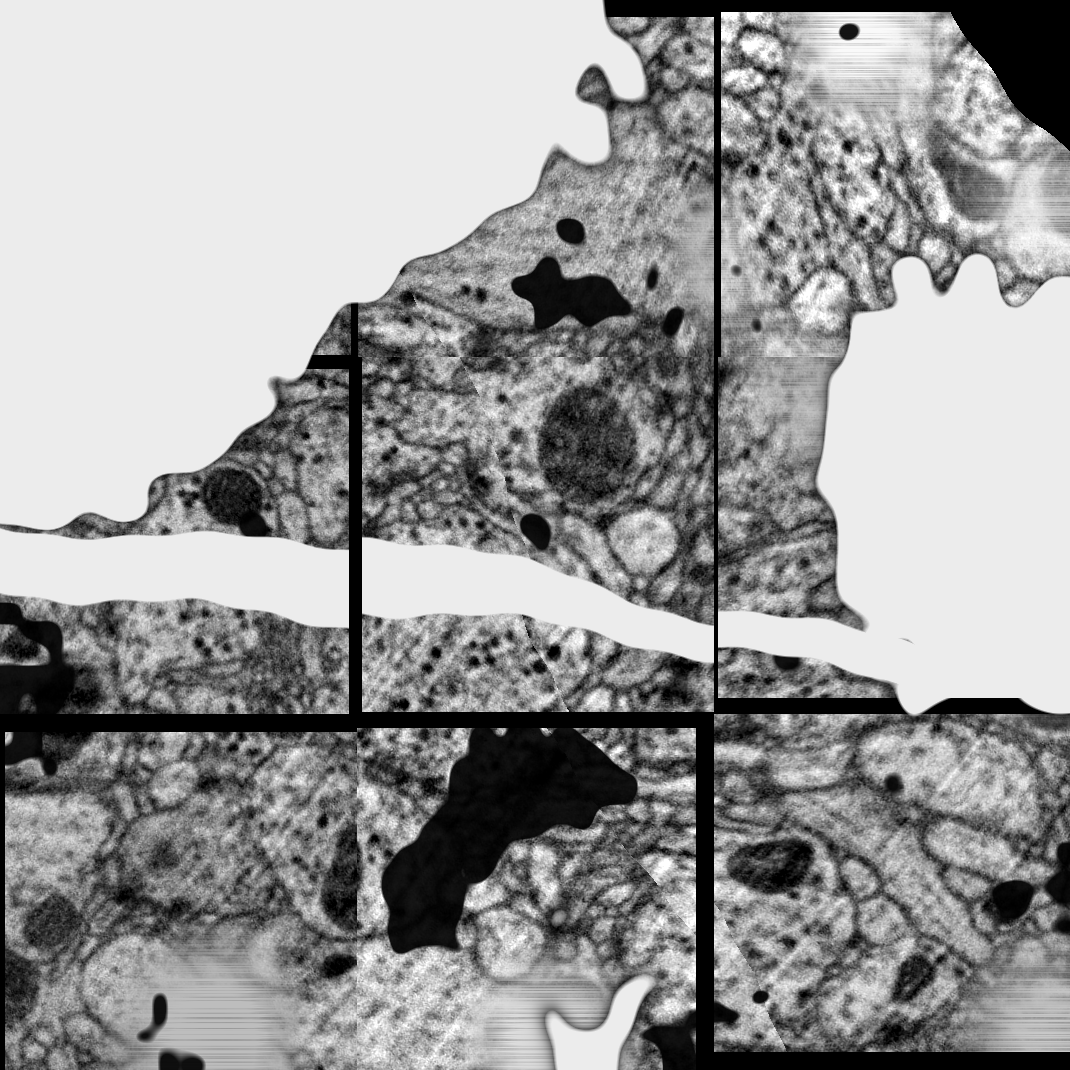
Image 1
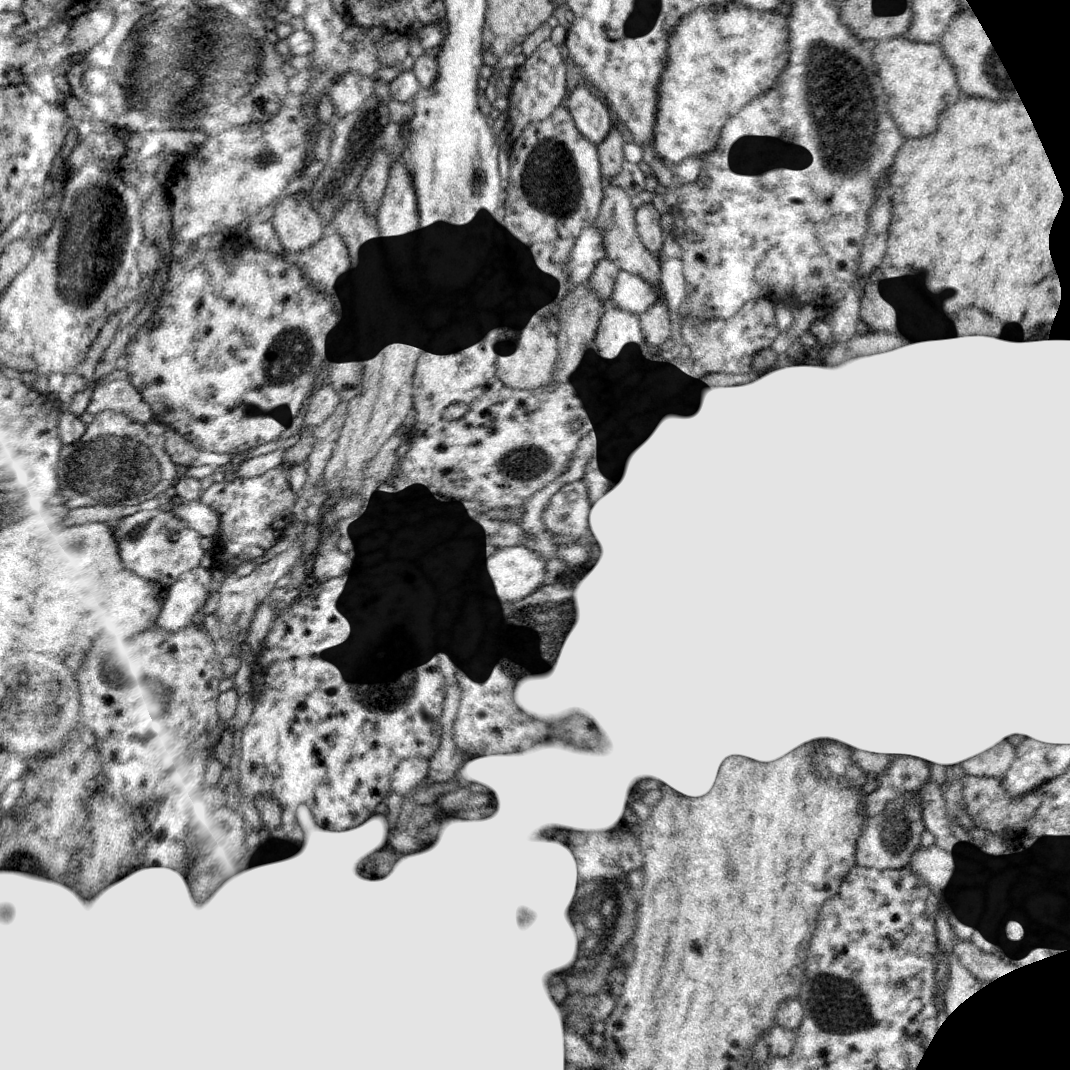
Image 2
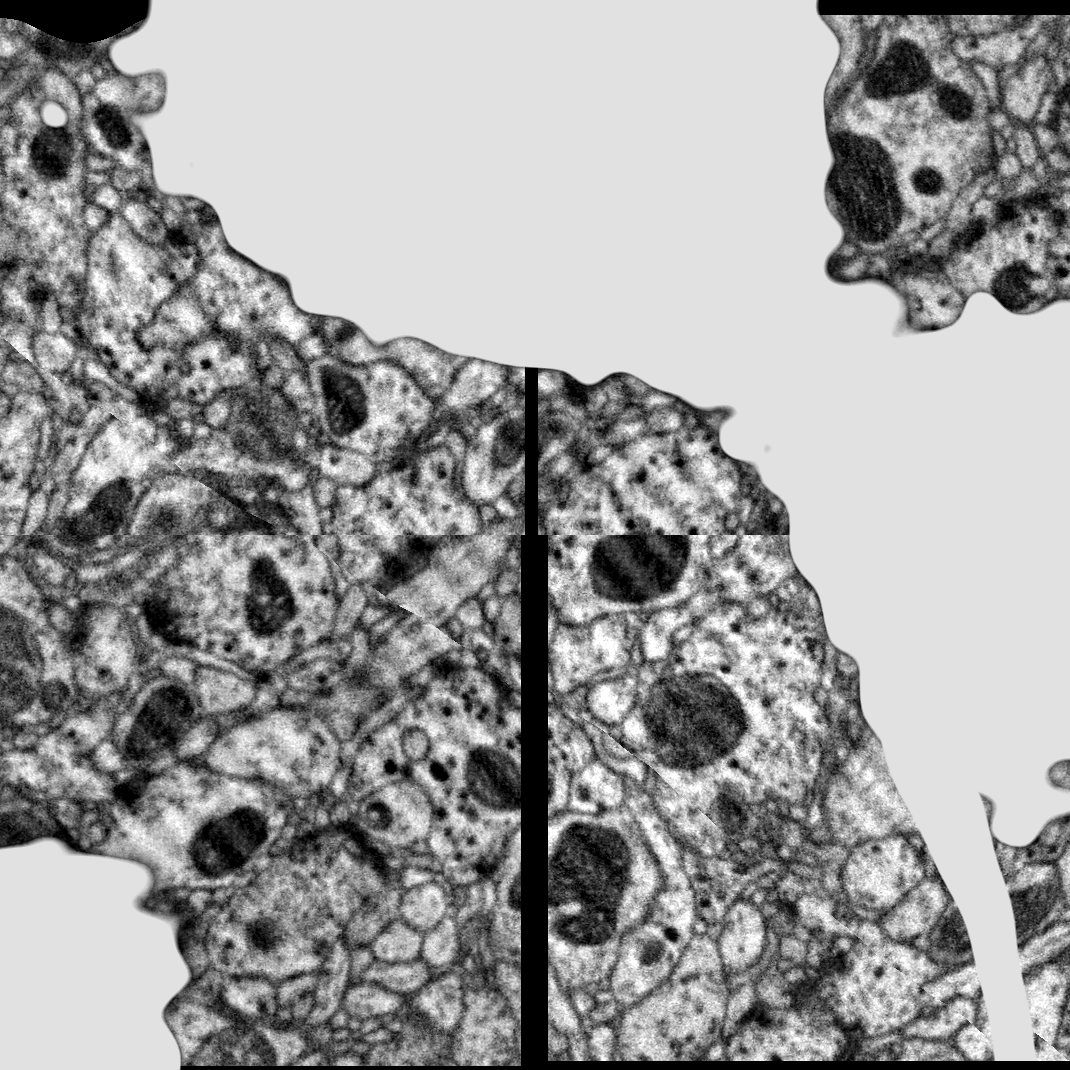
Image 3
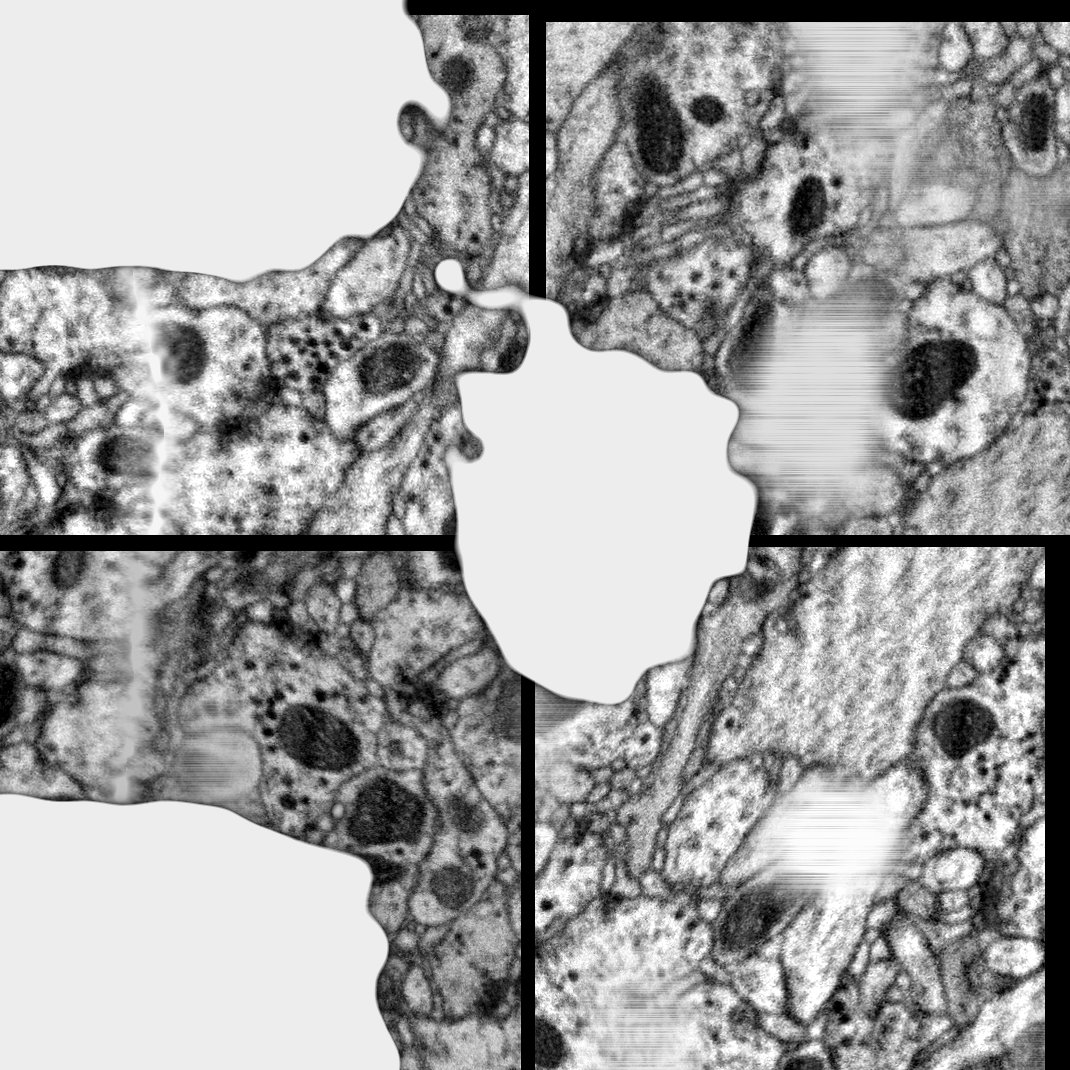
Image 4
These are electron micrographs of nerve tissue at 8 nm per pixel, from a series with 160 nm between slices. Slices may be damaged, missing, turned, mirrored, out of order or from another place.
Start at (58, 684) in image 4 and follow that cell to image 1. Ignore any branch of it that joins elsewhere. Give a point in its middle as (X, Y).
(862, 882)

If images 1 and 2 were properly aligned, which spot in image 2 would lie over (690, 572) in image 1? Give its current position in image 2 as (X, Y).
(523, 518)

